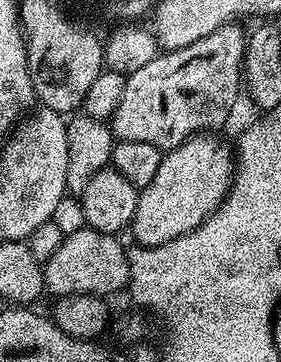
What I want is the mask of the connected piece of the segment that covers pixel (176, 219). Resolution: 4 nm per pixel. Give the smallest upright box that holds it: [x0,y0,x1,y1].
[130,132,234,247]

